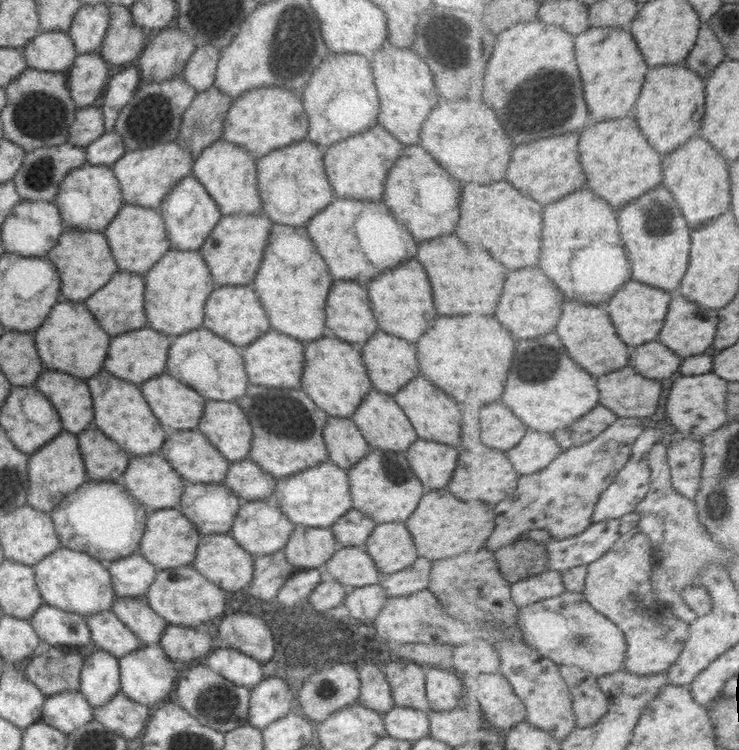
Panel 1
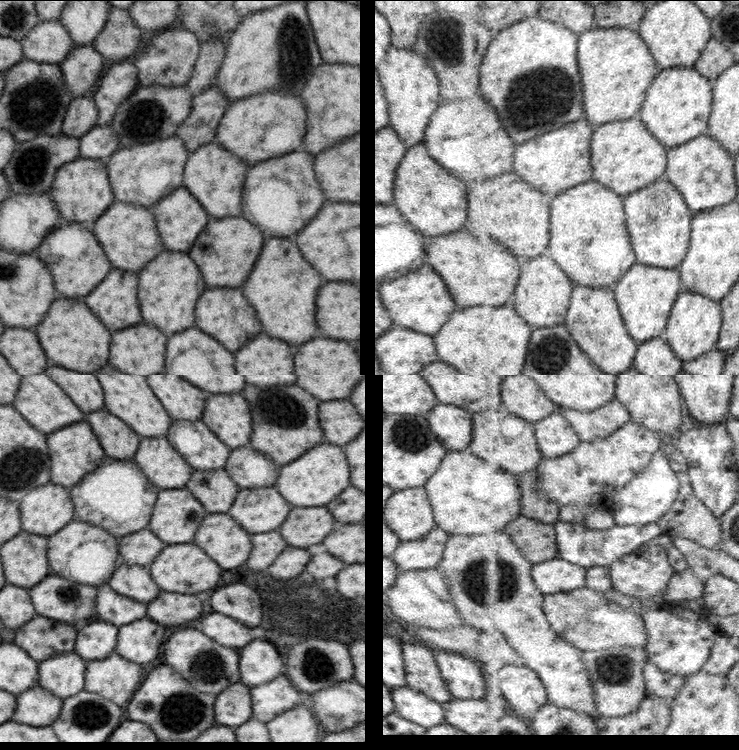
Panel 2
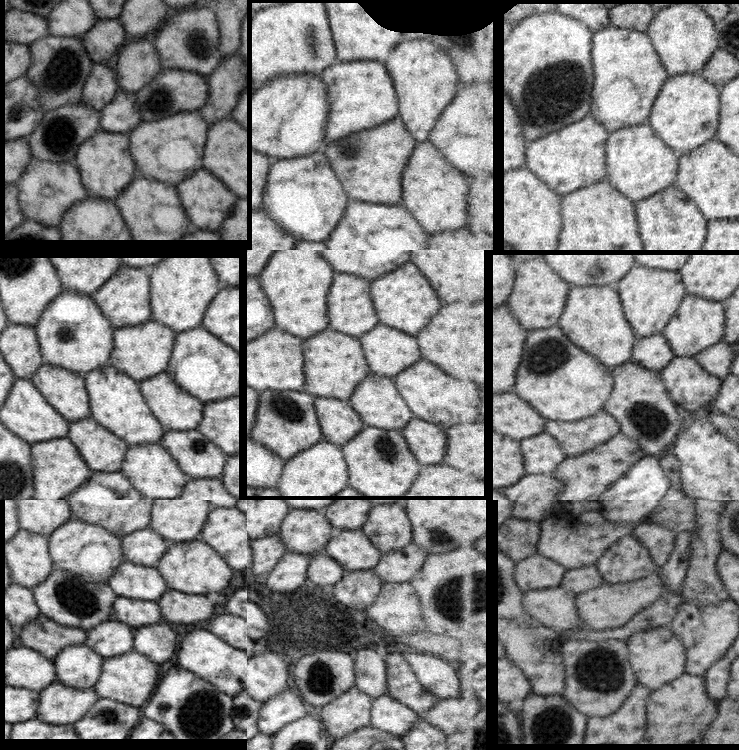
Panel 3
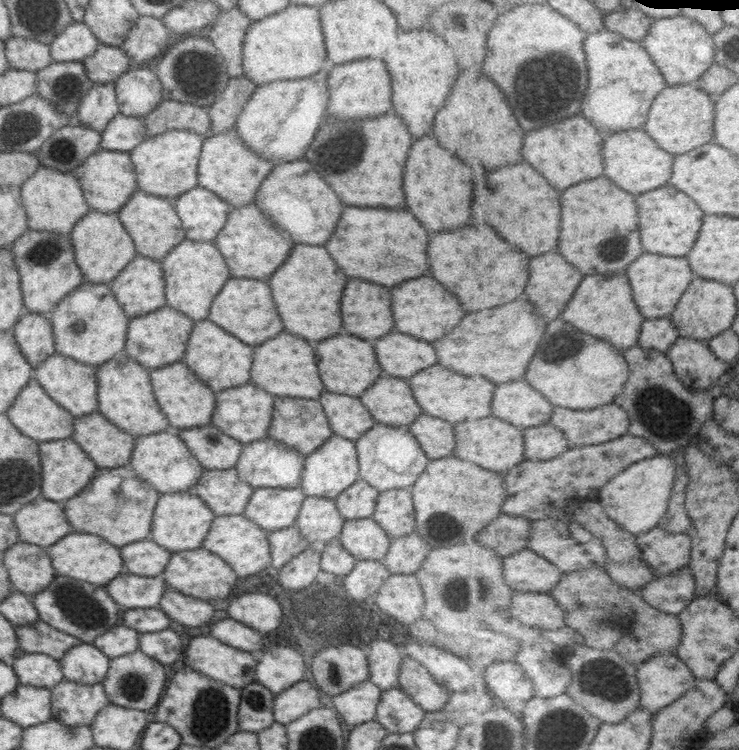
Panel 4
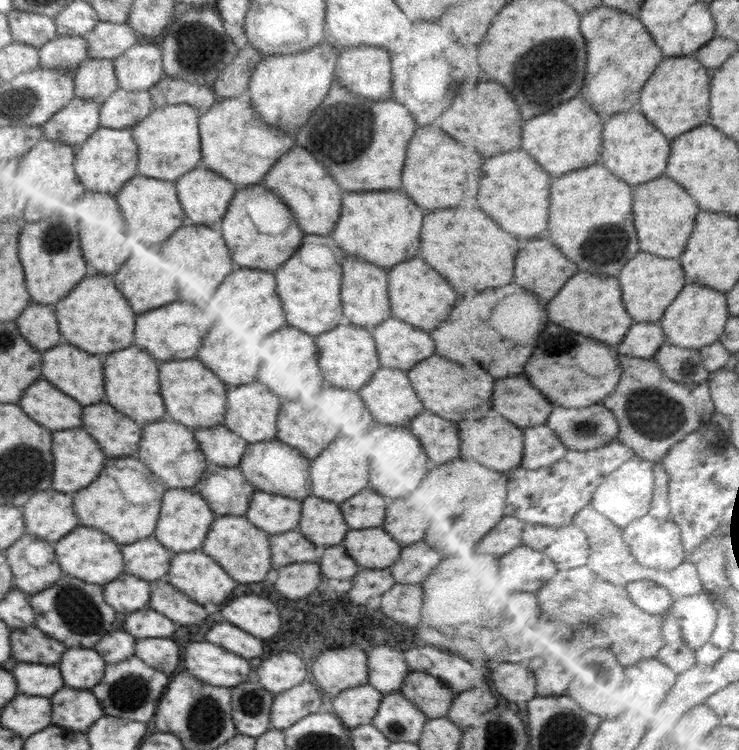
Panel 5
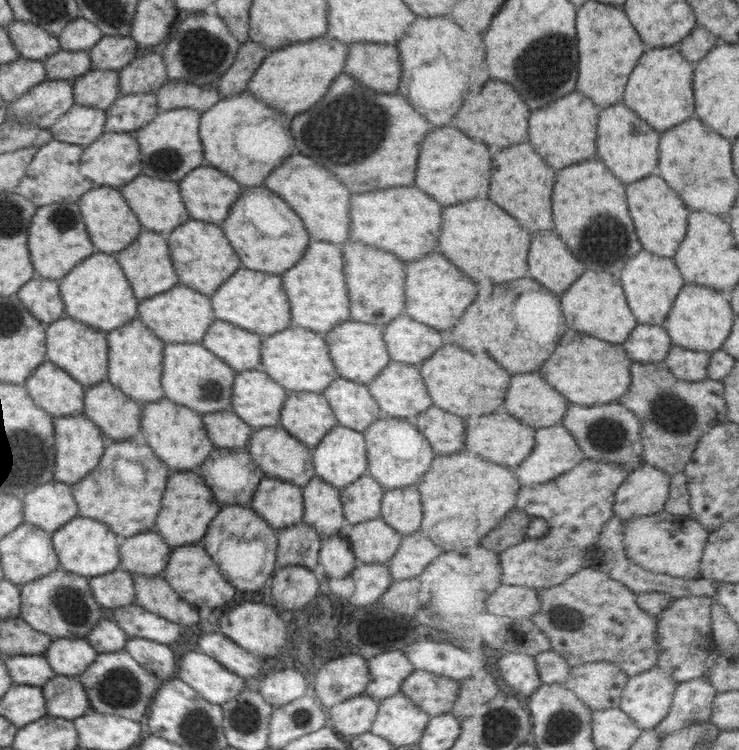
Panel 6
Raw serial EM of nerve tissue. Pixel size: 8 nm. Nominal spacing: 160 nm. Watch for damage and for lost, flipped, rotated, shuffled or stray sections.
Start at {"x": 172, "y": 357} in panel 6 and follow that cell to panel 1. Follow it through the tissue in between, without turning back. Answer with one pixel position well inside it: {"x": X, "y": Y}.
{"x": 175, "y": 406}

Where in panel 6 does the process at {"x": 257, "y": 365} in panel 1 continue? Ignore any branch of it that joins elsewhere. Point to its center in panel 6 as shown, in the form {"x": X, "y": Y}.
{"x": 294, "y": 359}

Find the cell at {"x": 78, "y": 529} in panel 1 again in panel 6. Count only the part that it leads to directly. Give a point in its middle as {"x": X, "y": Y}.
{"x": 125, "y": 491}

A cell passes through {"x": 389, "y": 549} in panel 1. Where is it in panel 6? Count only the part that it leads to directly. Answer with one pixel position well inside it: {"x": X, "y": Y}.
{"x": 401, "y": 509}

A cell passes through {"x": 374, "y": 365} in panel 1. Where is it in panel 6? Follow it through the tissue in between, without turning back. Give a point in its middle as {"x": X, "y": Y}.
{"x": 407, "y": 343}

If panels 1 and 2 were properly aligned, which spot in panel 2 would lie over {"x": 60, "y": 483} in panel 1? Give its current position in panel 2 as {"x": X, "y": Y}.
{"x": 77, "y": 466}

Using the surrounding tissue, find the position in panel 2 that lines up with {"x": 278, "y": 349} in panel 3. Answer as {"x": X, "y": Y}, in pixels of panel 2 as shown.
{"x": 272, "y": 356}

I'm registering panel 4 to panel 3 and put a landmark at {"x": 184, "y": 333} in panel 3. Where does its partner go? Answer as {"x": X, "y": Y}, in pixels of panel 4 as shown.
{"x": 190, "y": 328}

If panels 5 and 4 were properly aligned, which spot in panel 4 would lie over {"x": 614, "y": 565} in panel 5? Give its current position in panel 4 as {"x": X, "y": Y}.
{"x": 627, "y": 569}

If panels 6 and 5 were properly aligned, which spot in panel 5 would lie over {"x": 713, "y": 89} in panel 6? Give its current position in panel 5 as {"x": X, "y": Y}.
{"x": 733, "y": 92}

